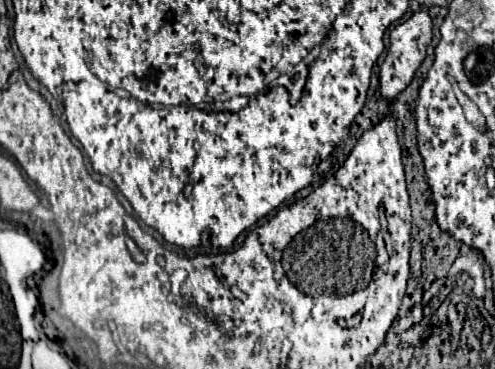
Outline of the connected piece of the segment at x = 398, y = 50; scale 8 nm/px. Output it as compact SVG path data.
M425 10L415 12L409 20L401 22L399 26L395 26L391 30L391 34L389 34L389 50L387 50L385 62L381 64L381 70L379 70L381 96L387 102L395 102L397 96L411 84L417 68L421 66L421 62L425 58L425 50L427 50L429 42L431 42L431 16Z

